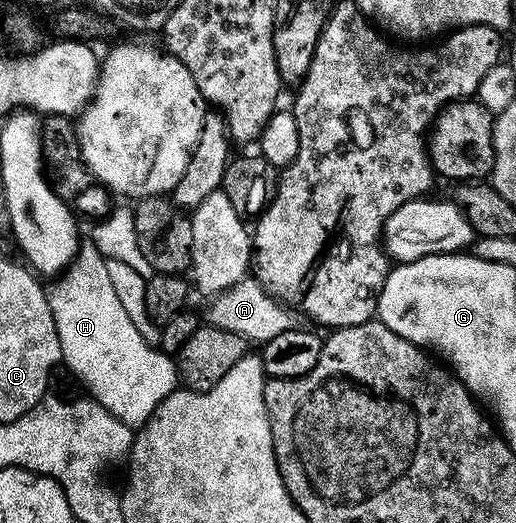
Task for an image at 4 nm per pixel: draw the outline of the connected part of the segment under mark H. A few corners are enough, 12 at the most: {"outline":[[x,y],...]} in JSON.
{"outline":[[83,242],[48,298],[61,362],[137,429],[179,386]]}

